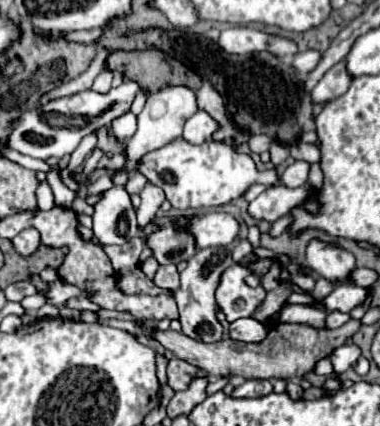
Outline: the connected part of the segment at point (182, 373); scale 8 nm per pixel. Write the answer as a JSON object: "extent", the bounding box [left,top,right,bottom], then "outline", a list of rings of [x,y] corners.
{"extent":[168,357,204,391],"outline":[[[172,357],[170,359],[170,365],[168,365],[168,385],[174,389],[174,391],[182,391],[188,387],[188,383],[198,377],[198,375],[204,375],[202,371],[198,371],[194,365],[186,363],[184,359],[178,359],[178,357]]]}

